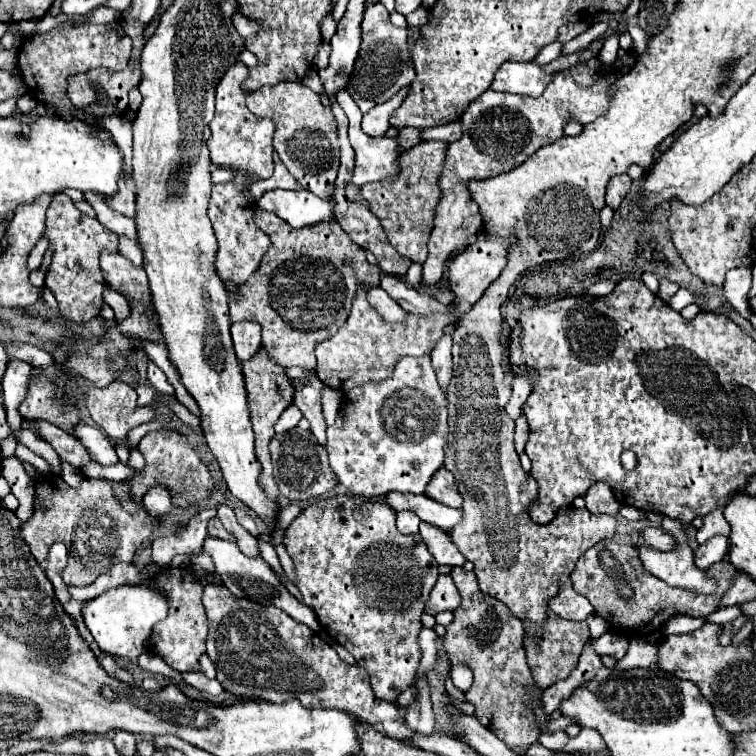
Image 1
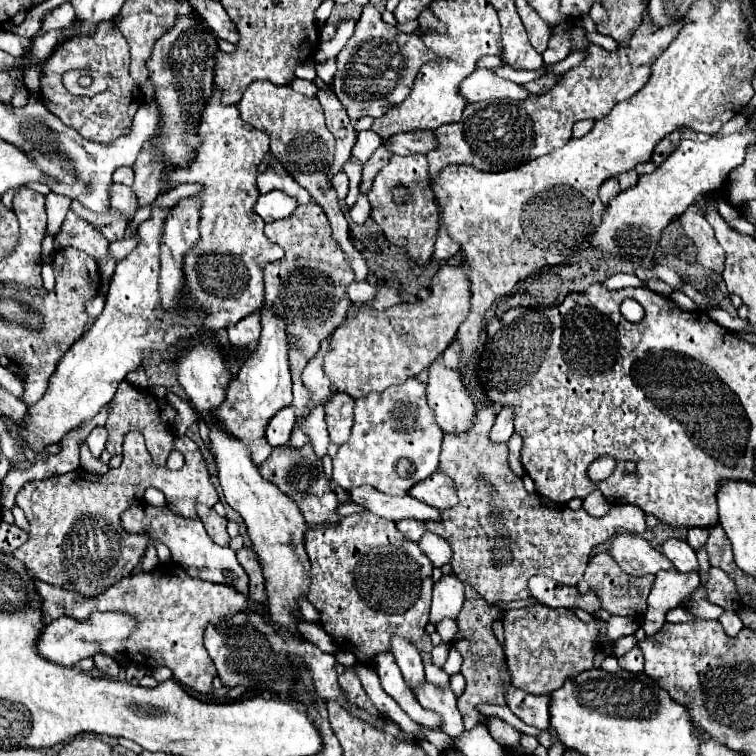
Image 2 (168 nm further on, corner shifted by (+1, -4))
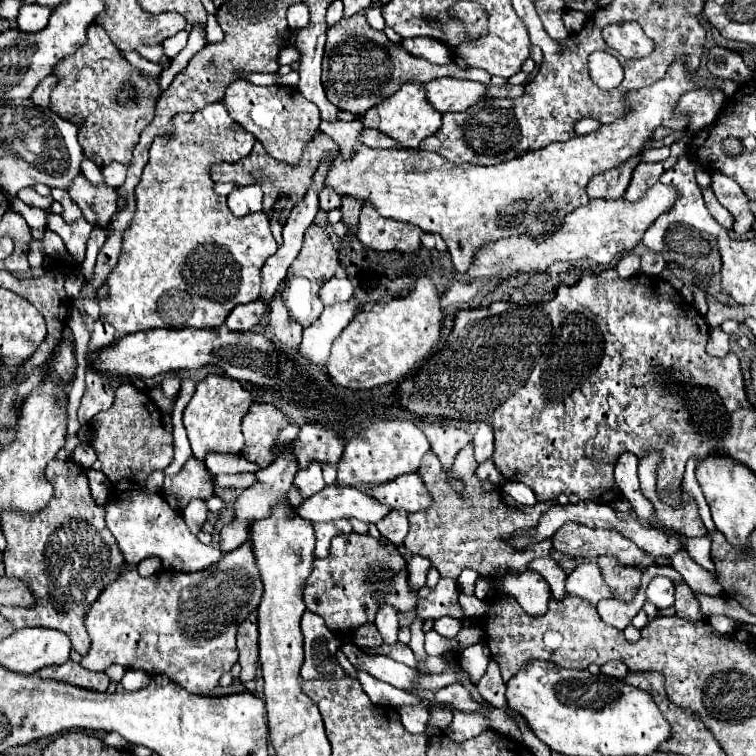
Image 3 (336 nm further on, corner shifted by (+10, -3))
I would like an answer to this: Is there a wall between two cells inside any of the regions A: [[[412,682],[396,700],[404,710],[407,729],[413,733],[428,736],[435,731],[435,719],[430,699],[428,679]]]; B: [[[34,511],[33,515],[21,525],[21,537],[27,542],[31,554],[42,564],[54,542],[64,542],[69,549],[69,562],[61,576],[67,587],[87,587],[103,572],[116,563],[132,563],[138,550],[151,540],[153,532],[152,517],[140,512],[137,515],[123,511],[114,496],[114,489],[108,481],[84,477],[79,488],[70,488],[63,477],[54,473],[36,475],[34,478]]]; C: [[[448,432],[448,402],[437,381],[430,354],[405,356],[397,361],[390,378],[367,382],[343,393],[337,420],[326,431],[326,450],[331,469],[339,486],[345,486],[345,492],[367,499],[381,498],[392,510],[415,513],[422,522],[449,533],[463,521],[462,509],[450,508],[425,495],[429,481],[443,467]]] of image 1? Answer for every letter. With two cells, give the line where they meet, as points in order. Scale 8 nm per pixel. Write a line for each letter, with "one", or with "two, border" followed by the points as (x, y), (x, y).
A: two, border (416, 682), (417, 696), (404, 710)
B: one
C: two, border (424, 495), (390, 491), (381, 498)

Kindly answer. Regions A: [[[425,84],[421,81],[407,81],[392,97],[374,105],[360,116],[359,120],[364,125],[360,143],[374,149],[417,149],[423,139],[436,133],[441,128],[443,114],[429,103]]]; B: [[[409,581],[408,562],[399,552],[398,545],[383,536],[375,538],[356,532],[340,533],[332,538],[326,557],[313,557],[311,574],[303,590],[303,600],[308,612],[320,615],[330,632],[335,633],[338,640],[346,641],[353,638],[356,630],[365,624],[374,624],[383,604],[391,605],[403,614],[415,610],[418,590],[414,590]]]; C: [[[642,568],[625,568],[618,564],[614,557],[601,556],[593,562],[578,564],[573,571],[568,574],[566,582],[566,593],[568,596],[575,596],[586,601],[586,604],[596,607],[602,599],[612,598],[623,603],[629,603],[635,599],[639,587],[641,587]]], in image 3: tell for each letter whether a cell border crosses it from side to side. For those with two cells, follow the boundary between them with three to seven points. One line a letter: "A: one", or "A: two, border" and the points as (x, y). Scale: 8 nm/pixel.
A: two, border (364, 128), (376, 128), (388, 134), (401, 146)
B: one
C: two, border (596, 561), (600, 575), (612, 597)

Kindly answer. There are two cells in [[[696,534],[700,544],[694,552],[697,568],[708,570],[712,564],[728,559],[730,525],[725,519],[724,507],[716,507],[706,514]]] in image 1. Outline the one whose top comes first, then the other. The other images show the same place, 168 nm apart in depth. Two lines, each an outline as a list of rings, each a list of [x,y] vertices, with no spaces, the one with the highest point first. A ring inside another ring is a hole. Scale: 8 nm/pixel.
[[[716,507],[712,513],[706,514],[704,517],[703,526],[697,529],[696,540],[698,544],[702,545],[712,536],[730,535],[730,525],[724,516],[724,507]]]
[[[724,535],[712,536],[694,552],[695,565],[701,570],[708,570],[716,562],[728,559],[729,539]]]

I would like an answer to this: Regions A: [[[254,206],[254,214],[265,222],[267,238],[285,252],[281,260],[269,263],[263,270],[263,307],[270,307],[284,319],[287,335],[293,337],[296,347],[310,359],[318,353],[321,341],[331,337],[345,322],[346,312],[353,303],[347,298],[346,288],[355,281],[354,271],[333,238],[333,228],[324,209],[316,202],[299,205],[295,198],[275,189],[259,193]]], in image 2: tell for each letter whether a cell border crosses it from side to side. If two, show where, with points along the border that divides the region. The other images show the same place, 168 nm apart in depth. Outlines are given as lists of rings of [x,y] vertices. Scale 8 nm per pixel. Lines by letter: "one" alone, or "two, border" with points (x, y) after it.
A: two, border (298, 204), (289, 216), (265, 223)

